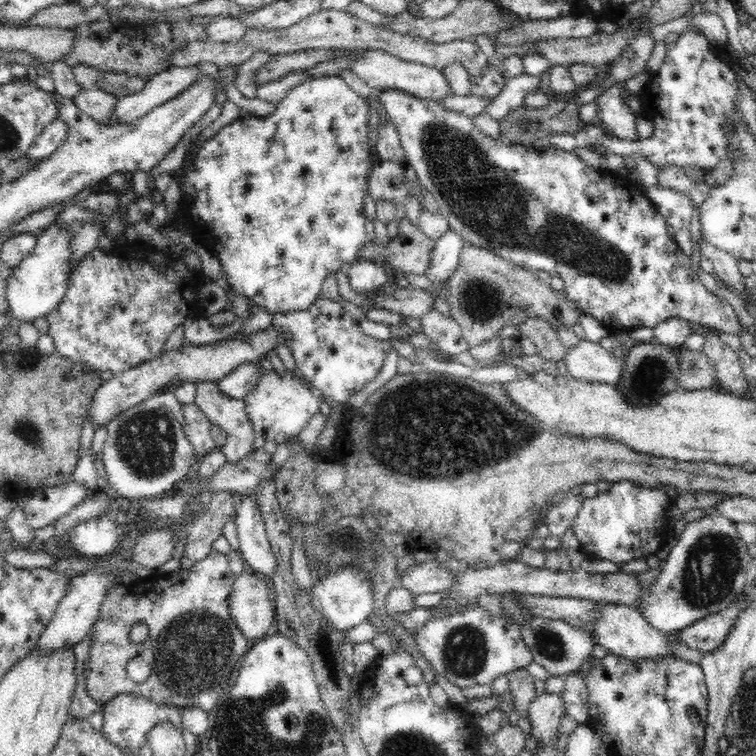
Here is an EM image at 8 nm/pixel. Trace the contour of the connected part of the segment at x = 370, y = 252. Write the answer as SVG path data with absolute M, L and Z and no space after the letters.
M405 216L397 220L398 234L390 238L387 244L374 240L364 243L358 251L360 261L378 260L384 266L390 266L396 273L405 275L424 274L430 264L430 255L435 240L426 236L419 225L410 223Z

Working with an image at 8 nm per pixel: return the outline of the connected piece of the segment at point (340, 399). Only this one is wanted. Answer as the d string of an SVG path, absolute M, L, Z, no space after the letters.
M320 296L306 310L274 313L270 326L282 331L284 344L290 349L298 370L304 378L322 391L329 403L342 404L379 374L386 360L386 354L392 349L390 340L376 340L366 336L359 323L358 320L352 318L350 313L344 311L339 303Z

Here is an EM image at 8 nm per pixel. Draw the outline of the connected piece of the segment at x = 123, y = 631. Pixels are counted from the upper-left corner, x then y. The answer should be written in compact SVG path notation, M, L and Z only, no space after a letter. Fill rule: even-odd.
M213 550L206 558L195 562L190 569L180 569L163 576L154 573L146 578L141 576L128 585L112 585L102 599L98 618L89 632L92 646L85 670L88 696L103 706L108 700L129 692L160 706L170 705L180 709L200 707L204 712L210 712L222 688L226 686L234 666L240 664L241 658L249 652L251 646L251 642L238 629L238 625L228 613L228 602L236 577L228 566L226 555ZM136 622L146 623L149 628L148 638L140 644L135 644L128 637ZM134 656L141 656L150 664L150 676L141 683L132 681L126 671L126 664Z

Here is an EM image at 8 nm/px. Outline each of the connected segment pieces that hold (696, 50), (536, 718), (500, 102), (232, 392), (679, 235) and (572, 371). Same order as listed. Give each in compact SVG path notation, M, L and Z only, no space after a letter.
M683 32L678 41L666 49L666 56L657 72L652 74L647 89L641 96L641 113L654 124L650 138L622 140L610 135L604 127L587 124L574 134L554 133L545 145L573 151L575 148L594 150L603 146L608 153L627 157L636 153L644 156L658 169L676 165L680 169L695 168L698 172L730 163L733 148L729 150L729 130L742 115L738 111L739 90L744 82L736 77L732 62L724 61L724 47L714 46L702 32Z
M561 692L537 694L528 706L527 717L531 721L532 732L527 734L525 748L533 755L537 752L536 746L550 744L556 737L560 720L566 716Z
M527 73L514 78L508 78L502 92L496 95L485 107L483 114L487 114L492 120L498 121L504 118L508 112L522 106L528 92L539 90L540 76Z
M248 362L238 366L237 370L218 381L218 389L224 394L224 397L243 400L246 394L250 394L250 390L254 390L260 376L262 376L262 366L259 362Z
M660 185L643 186L642 189L653 207L665 218L667 224L674 228L673 237L679 249L690 259L694 254L694 246L690 240L690 220L694 205L688 194Z
M580 339L564 356L568 367L567 376L575 380L604 385L618 385L622 381L625 360L604 349L600 343Z

